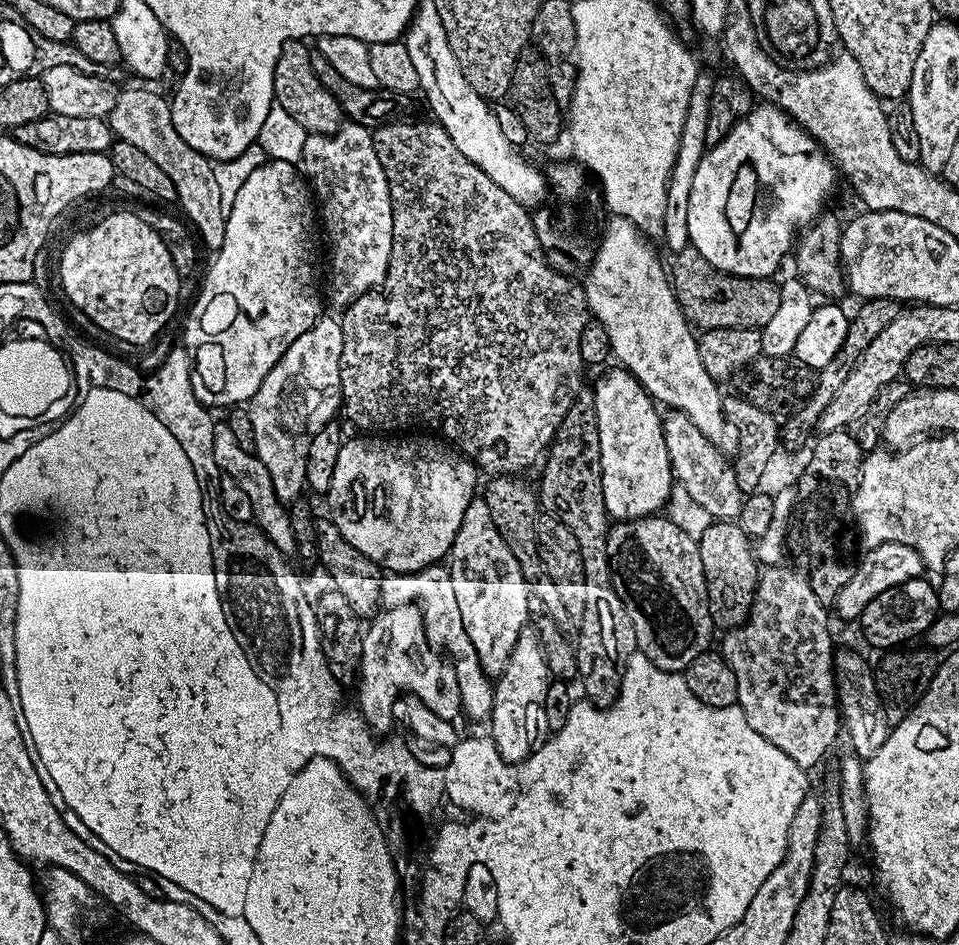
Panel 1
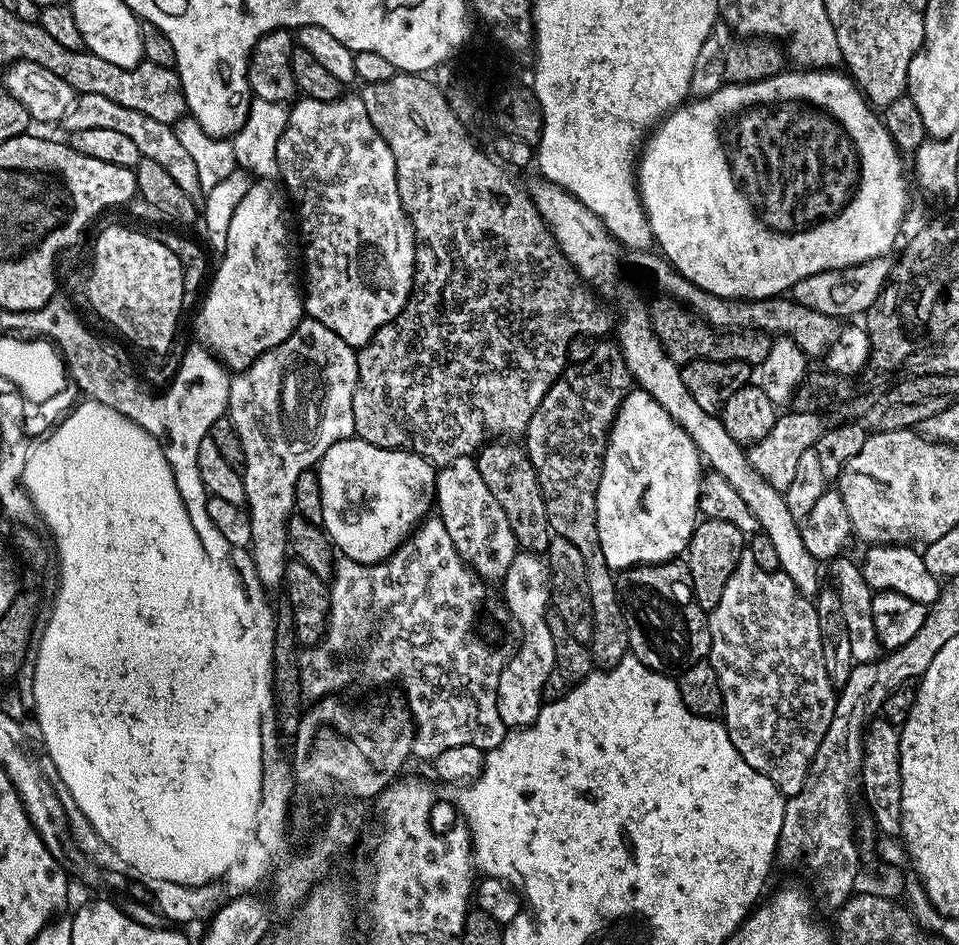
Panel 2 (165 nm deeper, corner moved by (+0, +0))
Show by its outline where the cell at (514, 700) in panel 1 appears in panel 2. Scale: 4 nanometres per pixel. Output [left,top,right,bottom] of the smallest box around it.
[496,554,556,730]

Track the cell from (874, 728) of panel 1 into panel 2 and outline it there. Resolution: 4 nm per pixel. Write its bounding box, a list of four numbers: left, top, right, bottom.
[859,718,902,837]

